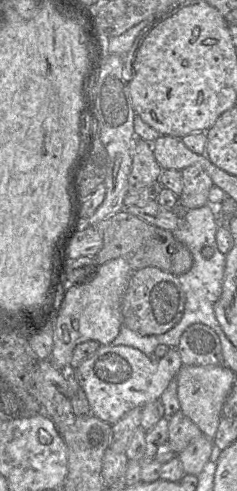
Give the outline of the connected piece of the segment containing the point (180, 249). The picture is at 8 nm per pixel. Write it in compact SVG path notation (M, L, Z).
M125 210L98 222L94 227L103 238L103 247L94 256L99 266L123 258L134 272L145 267L155 267L180 276L192 268L193 257L190 250L177 240L171 231L153 226Z

